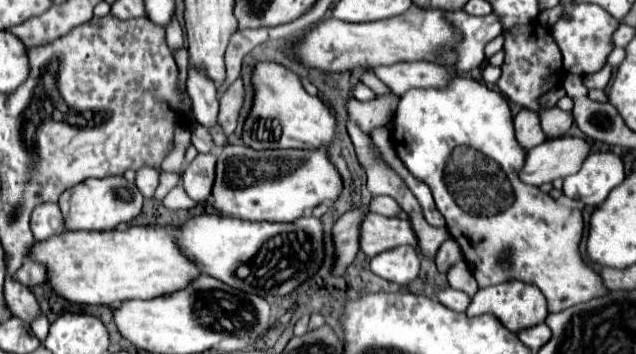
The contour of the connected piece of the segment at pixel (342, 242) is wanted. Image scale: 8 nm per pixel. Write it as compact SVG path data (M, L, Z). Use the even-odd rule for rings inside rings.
M363 205L355 211L347 211L341 215L333 227L333 239L337 247L337 267L335 275L341 275L345 267L355 259L359 251L359 239L361 239L361 223L363 217L369 213L369 205Z

